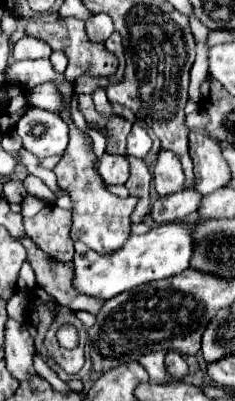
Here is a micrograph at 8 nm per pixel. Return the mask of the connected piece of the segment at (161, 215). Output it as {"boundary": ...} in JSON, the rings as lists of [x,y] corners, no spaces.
{"boundary":[[[194,187],[172,193],[152,205],[152,219],[156,223],[184,221],[198,211],[198,201],[202,201],[202,195]]]}

